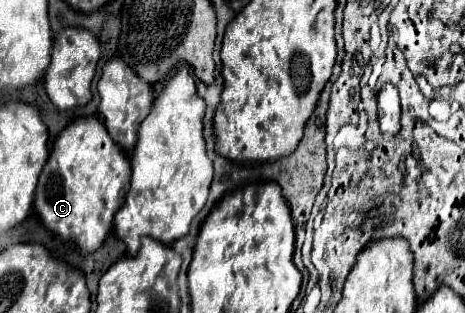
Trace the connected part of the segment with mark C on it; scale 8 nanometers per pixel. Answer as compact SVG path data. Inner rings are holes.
M97 115L81 117L57 135L39 175L33 207L49 231L65 241L73 241L83 253L91 253L101 247L113 227L113 215L123 205L129 189L129 173L129 159L123 149L107 137L103 121Z

